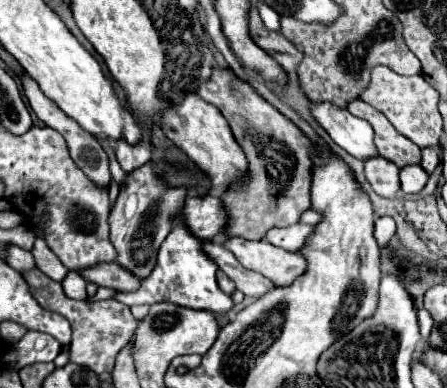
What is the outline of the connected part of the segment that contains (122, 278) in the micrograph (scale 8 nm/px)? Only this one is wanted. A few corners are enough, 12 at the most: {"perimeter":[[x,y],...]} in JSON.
{"perimeter":[[112,264],[80,272],[86,280],[118,292],[138,290],[142,278]]}

